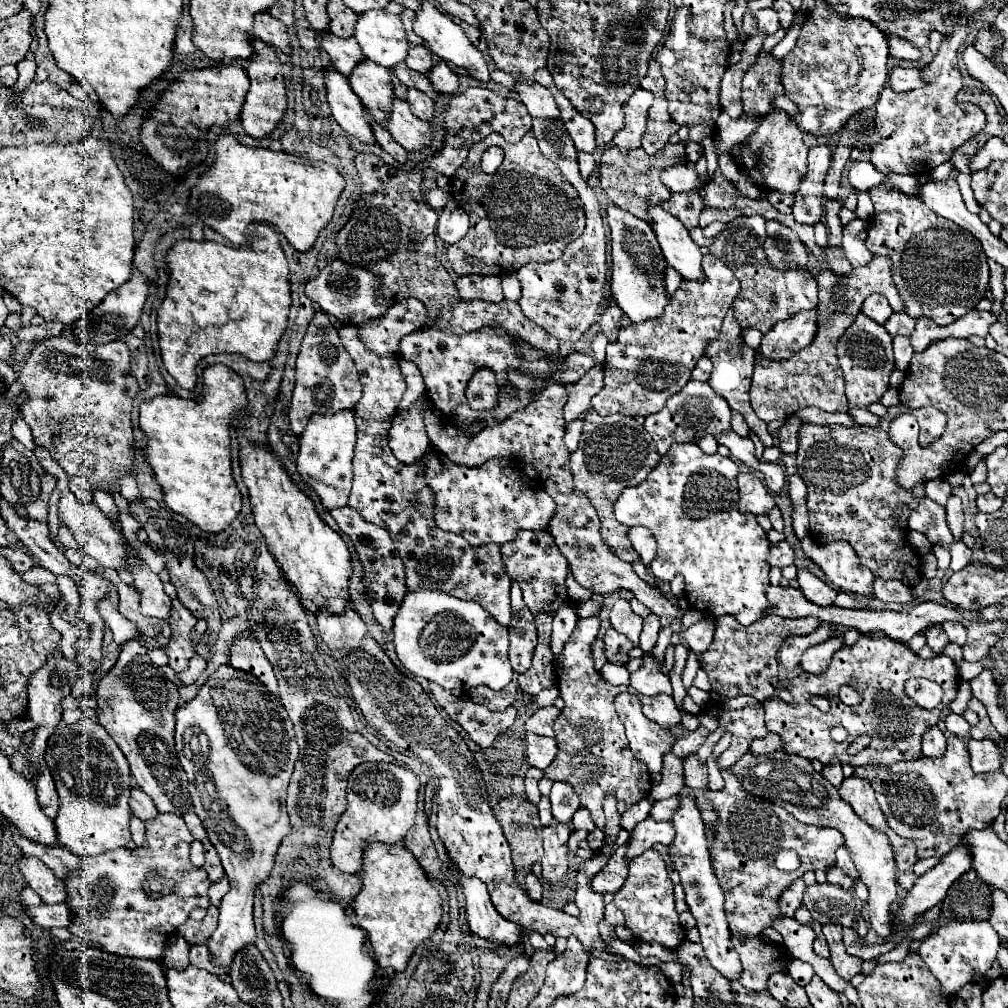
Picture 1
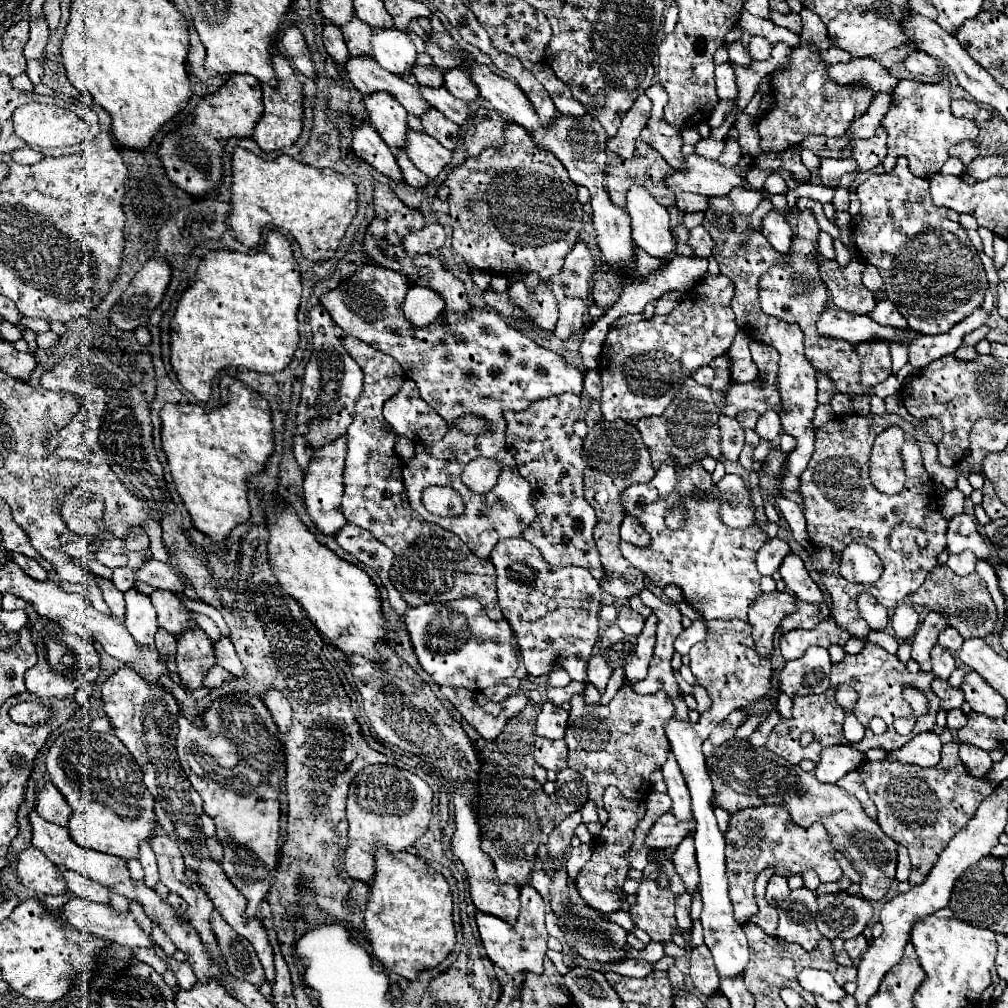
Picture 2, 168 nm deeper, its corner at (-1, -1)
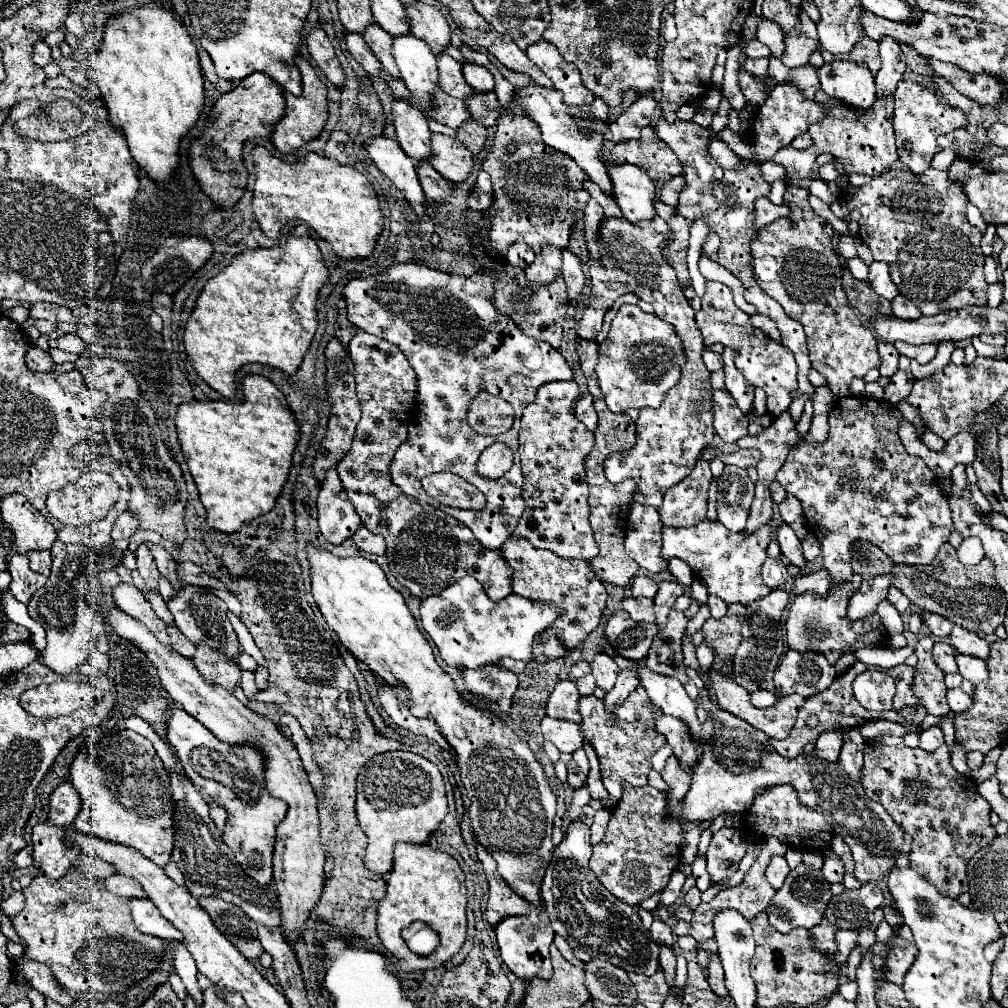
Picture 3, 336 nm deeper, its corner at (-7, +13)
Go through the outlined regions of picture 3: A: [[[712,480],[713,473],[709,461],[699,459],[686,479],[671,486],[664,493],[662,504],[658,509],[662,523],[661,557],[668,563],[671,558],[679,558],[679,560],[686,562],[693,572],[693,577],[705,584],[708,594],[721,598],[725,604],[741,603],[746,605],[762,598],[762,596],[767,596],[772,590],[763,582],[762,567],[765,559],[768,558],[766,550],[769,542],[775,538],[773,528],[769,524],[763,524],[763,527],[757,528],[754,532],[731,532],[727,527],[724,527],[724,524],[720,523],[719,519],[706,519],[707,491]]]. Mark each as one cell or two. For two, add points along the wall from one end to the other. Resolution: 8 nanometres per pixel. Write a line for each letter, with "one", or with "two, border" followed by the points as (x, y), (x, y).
A: two, border (705, 519), (691, 526), (676, 527), (662, 525)

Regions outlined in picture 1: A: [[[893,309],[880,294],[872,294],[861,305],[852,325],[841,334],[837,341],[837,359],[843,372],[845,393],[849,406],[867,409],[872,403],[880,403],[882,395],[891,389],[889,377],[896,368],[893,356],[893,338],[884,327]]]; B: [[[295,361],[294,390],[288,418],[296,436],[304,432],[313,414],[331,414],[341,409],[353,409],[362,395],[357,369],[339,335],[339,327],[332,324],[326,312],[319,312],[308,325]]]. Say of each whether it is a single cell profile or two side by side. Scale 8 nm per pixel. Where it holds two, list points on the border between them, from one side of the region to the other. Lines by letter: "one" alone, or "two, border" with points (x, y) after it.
A: two, border (861, 312), (863, 311), (883, 325)
B: one

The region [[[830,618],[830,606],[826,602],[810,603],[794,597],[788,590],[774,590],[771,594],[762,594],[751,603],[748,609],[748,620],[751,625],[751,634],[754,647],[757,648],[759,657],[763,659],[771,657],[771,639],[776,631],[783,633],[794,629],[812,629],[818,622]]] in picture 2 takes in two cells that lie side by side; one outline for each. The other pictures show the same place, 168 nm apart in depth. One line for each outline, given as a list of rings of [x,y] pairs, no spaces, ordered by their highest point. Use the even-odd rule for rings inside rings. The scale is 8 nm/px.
[[[774,590],[771,594],[762,594],[751,603],[748,609],[748,620],[751,625],[751,634],[754,647],[757,648],[759,657],[771,657],[771,639],[774,638],[780,623],[785,615],[794,612],[796,597],[788,590]]]
[[[796,598],[794,612],[785,615],[778,633],[794,629],[812,629],[818,622],[830,618],[830,606],[826,602],[810,603]]]

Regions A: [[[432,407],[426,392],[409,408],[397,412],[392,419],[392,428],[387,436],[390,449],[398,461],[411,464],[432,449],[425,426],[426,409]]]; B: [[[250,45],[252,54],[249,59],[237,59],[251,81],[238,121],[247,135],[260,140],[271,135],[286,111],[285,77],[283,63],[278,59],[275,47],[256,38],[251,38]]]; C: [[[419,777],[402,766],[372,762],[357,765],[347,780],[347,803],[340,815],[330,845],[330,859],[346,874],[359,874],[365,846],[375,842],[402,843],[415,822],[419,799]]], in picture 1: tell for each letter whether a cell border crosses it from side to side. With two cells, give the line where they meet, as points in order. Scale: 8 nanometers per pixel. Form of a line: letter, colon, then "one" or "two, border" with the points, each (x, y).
A: one
B: one
C: one

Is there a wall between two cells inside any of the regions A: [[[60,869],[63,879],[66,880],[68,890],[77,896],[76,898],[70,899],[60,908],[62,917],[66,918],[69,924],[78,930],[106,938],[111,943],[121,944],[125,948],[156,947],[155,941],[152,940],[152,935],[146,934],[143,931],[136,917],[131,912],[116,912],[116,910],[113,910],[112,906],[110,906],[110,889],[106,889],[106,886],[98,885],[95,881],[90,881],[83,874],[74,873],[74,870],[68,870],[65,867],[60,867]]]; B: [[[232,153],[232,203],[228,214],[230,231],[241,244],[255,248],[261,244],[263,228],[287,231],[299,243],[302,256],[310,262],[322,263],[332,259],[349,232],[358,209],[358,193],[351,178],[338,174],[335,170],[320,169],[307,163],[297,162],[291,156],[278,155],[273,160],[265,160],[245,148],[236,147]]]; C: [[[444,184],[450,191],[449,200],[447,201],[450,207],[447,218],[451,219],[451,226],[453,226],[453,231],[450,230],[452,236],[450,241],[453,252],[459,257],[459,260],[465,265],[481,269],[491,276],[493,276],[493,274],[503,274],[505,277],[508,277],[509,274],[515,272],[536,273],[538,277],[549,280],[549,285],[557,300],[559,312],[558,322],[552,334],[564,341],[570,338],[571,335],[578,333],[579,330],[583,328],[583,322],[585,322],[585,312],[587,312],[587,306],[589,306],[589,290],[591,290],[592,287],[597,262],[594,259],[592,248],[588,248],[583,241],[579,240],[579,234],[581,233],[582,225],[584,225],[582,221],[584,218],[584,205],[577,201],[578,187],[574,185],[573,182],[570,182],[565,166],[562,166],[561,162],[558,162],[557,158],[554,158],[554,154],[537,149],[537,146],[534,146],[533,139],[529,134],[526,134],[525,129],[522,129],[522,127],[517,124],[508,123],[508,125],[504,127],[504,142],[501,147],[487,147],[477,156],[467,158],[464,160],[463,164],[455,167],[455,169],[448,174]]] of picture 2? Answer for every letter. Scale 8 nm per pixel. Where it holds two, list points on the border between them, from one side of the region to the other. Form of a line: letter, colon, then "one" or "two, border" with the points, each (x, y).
A: two, border (77, 897), (93, 901), (109, 904)
B: one
C: two, border (578, 239), (564, 255), (560, 270), (548, 279)

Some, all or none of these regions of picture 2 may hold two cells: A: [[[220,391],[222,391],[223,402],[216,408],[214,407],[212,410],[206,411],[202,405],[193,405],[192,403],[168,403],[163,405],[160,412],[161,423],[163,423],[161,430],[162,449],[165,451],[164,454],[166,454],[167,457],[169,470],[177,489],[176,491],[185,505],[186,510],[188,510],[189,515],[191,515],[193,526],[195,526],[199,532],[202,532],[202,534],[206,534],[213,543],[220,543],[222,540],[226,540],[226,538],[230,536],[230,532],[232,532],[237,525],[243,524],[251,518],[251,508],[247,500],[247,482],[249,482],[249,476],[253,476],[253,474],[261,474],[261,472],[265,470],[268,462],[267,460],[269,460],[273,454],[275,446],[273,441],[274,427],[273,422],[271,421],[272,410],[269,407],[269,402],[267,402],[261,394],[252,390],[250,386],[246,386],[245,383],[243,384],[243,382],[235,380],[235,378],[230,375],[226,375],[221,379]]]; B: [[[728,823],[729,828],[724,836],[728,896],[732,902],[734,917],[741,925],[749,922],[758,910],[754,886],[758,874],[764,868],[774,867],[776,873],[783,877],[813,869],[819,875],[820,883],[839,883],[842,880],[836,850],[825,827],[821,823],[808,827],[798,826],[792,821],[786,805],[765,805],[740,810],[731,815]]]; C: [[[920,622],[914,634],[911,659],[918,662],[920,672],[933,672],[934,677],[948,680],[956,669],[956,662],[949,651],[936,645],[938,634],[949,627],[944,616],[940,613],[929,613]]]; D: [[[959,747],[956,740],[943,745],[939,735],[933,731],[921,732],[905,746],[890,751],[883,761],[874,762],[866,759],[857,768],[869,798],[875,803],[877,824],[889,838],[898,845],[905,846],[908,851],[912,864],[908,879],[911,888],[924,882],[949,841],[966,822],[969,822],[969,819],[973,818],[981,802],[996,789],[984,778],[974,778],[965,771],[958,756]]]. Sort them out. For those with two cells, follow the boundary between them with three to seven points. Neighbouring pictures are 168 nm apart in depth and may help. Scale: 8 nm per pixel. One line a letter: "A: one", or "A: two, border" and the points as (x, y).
A: one
B: one
C: two, border (935, 644), (929, 653), (932, 671)
D: two, border (943, 745), (939, 760), (932, 767), (926, 768), (898, 760), (890, 761), (885, 759)

